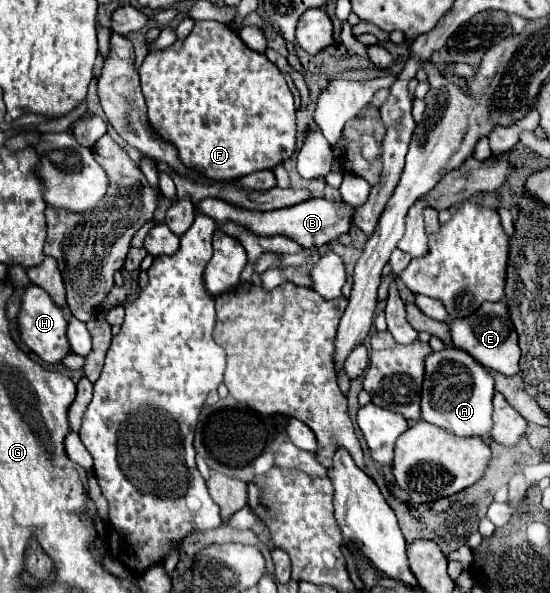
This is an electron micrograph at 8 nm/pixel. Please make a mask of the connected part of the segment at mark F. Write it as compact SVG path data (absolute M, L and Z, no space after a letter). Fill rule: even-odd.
M197 20L185 40L161 52L149 52L139 68L141 90L149 108L149 122L161 138L171 142L185 166L207 178L225 182L259 170L273 170L295 154L295 104L279 68L259 52L249 50L227 24Z

